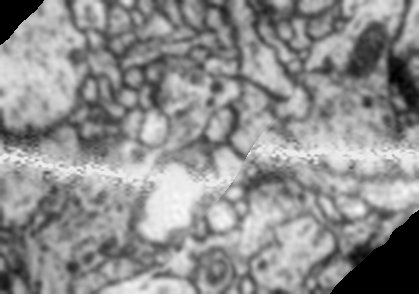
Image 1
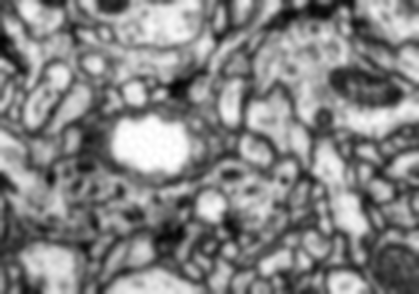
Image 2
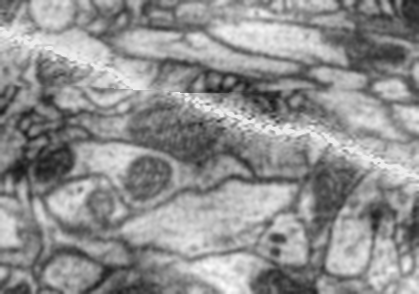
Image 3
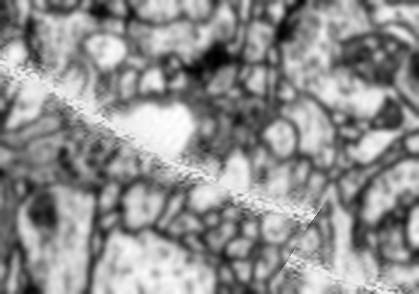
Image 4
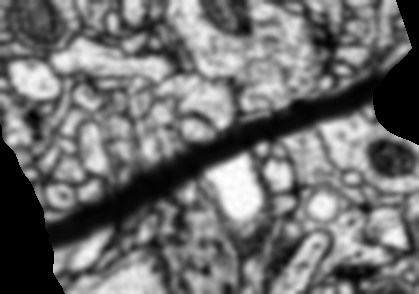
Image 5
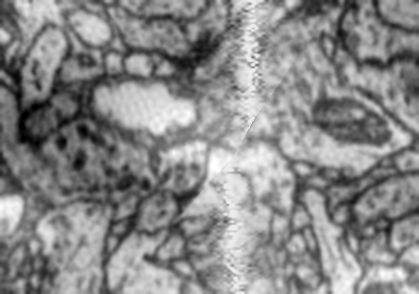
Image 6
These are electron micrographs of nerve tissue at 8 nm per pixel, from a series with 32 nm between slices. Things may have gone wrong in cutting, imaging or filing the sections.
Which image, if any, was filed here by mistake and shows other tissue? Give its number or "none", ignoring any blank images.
3

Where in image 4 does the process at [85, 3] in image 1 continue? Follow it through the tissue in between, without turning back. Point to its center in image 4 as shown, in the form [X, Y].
[242, 267]

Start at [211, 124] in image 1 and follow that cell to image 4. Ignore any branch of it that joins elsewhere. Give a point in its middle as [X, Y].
[282, 136]

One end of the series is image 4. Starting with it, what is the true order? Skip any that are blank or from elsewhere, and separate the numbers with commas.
4, 6, 5, 2, 1

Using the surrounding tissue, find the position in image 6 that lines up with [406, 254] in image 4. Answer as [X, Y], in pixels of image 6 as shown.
[385, 257]

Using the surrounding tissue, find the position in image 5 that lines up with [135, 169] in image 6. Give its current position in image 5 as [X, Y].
[188, 208]

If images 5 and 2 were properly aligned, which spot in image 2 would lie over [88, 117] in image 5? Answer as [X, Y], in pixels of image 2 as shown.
[295, 252]

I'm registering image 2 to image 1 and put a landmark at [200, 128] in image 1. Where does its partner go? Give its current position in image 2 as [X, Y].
[244, 165]

